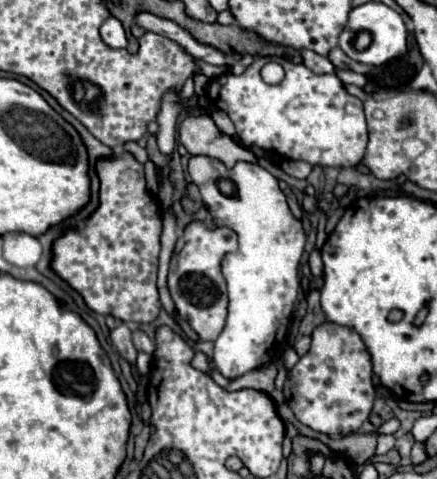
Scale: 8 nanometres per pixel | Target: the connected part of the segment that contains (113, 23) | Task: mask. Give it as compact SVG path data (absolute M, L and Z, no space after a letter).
M109 18L103 22L101 26L101 38L105 40L105 44L109 44L111 48L125 48L127 46L127 36L125 30L121 26L121 22L117 18Z

